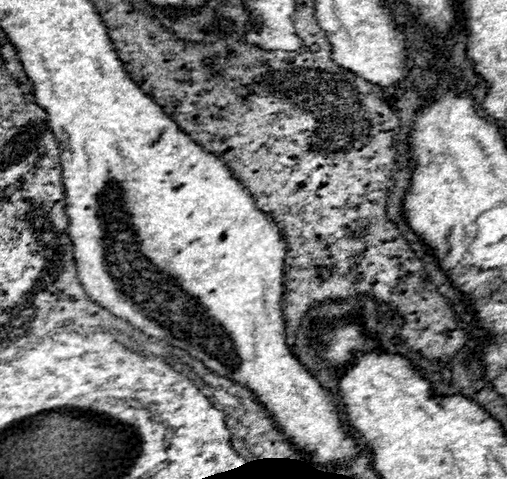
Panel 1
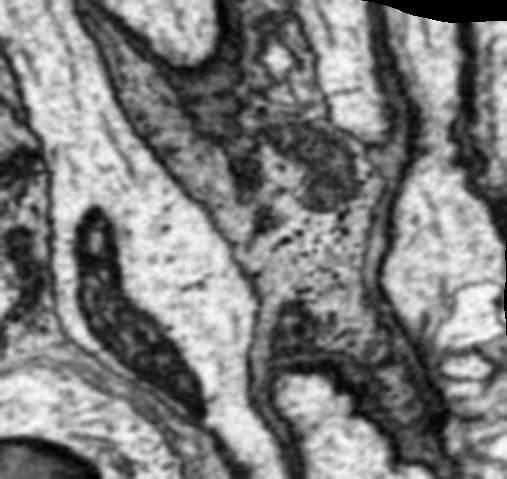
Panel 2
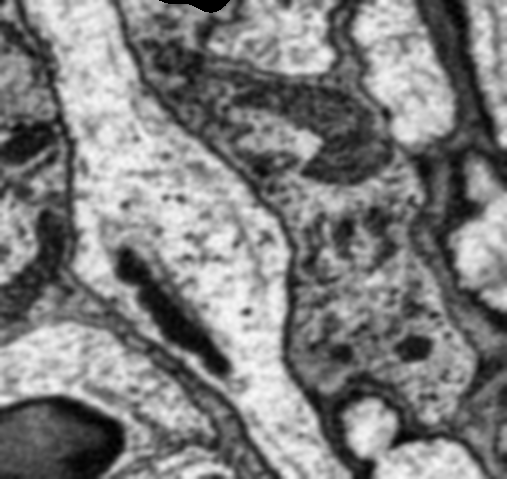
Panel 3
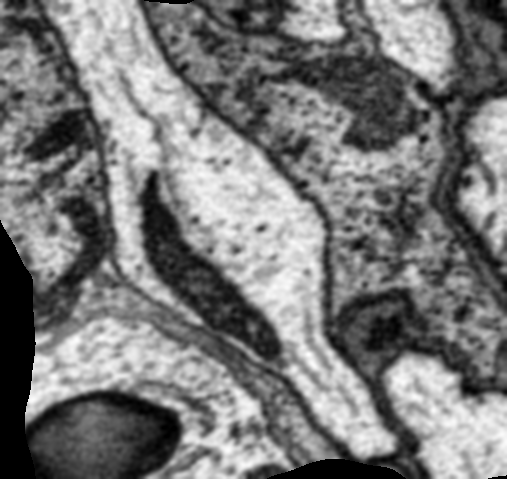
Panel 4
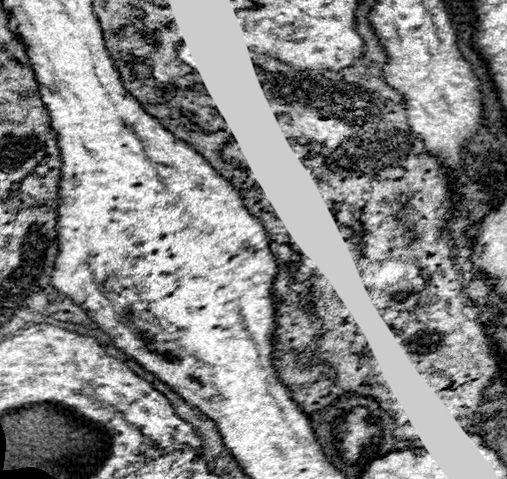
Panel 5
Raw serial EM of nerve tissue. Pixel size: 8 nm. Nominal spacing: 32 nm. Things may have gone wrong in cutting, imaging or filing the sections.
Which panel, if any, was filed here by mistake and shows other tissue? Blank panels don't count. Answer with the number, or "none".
none

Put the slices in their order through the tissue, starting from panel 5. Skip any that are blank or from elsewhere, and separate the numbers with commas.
5, 3, 4, 1, 2

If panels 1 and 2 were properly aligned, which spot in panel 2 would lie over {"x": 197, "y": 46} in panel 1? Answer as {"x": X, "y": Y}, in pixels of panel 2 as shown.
{"x": 197, "y": 93}

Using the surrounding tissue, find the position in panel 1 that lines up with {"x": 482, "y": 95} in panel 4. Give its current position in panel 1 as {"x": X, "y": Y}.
{"x": 442, "y": 104}

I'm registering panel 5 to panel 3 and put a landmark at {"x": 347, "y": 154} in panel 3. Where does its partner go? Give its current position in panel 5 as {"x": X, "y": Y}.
{"x": 368, "y": 142}

